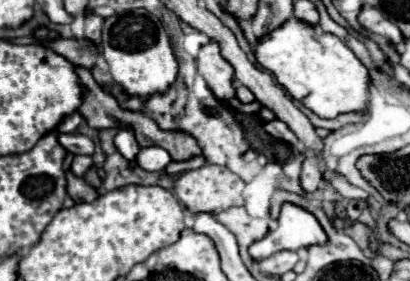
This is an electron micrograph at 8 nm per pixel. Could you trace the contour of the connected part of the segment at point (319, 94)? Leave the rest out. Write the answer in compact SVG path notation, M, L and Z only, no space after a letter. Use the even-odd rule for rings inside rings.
M290 17L274 31L260 37L254 45L256 61L274 73L276 81L296 99L312 109L318 117L332 119L340 113L364 111L368 103L368 69L360 59L332 33Z

